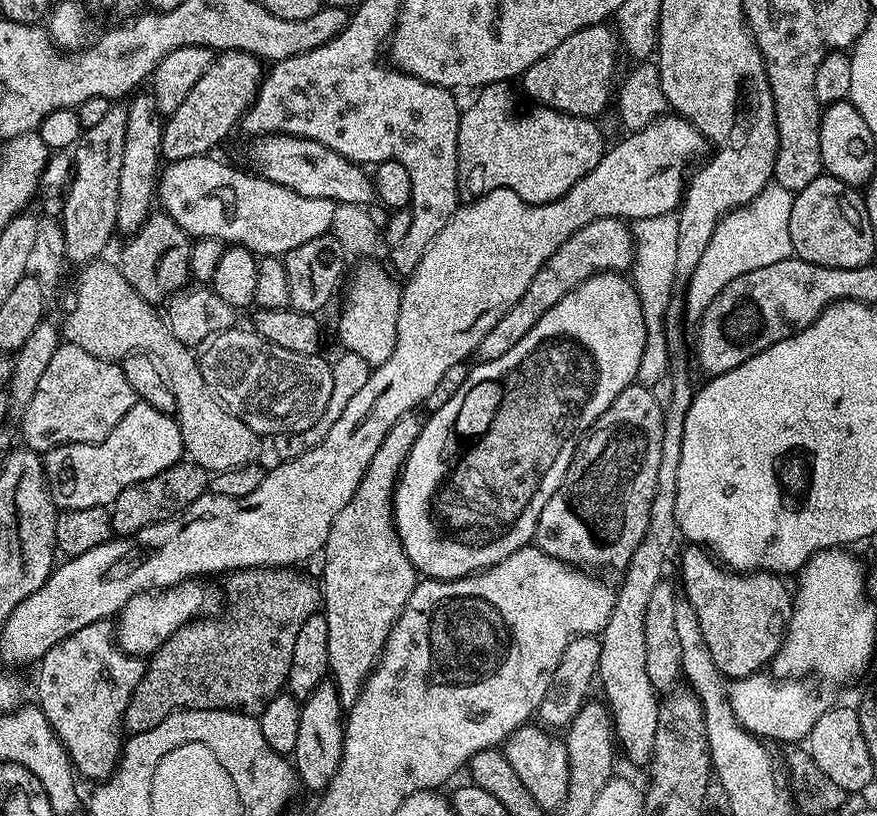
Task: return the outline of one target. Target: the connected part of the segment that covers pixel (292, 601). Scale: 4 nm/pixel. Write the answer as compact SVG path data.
M241 568L231 573L227 577L228 600L232 603L228 608L228 613L225 616L218 617L217 620L197 618L188 624L184 624L178 630L174 630L174 634L170 634L170 638L157 652L147 657L146 667L142 674L142 682L138 682L130 702L126 706L123 727L132 734L145 732L154 726L158 726L158 722L166 719L171 712L191 710L193 708L223 708L225 712L241 712L244 716L259 717L260 712L266 710L269 702L276 696L279 696L282 689L287 685L288 675L290 674L290 662L294 662L294 638L298 638L298 630L301 628L302 622L306 622L306 618L317 615L318 609L322 604L322 592L318 587L317 581L315 584L314 581L307 580L306 577L299 576L296 572L299 571L289 570L288 568Z

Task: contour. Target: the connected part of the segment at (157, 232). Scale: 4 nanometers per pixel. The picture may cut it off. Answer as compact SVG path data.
M156 210L138 229L127 237L124 249L120 252L118 267L120 273L134 286L134 290L149 304L156 306L176 295L189 283L188 258L192 249L192 240L187 232L170 219L162 210Z

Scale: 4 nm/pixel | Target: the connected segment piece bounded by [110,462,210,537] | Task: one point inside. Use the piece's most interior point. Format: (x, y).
(153, 500)

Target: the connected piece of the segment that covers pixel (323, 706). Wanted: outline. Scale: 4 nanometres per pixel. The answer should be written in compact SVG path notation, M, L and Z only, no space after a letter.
M331 682L319 684L309 696L303 697L298 718L298 742L290 756L299 783L303 787L305 784L313 794L323 792L340 765L344 749L345 716L345 705L341 704L336 685Z

